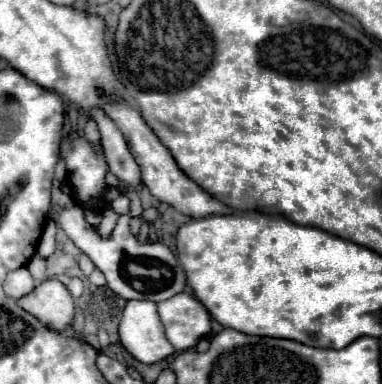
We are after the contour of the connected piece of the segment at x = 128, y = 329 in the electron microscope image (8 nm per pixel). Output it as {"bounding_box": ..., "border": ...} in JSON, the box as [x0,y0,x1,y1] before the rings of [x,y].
{"bounding_box":[120,300,174,364],"border":[[[130,300],[120,318],[120,342],[122,346],[144,364],[160,362],[174,354],[172,344],[164,336],[162,322],[154,302]]]}

